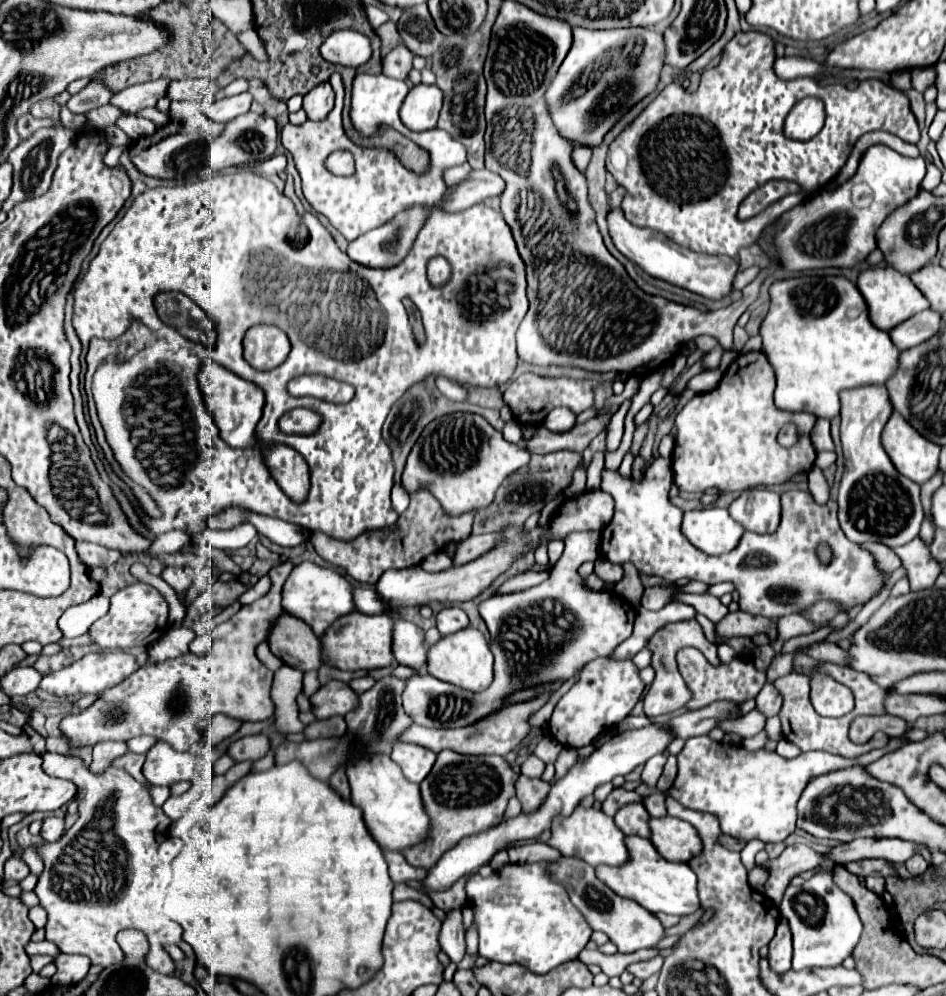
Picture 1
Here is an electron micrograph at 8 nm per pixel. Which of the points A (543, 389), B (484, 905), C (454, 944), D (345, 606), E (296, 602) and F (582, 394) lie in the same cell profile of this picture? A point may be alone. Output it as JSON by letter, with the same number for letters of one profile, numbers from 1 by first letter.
{"A":1,"B":2,"C":3,"D":4,"E":4,"F":1}

